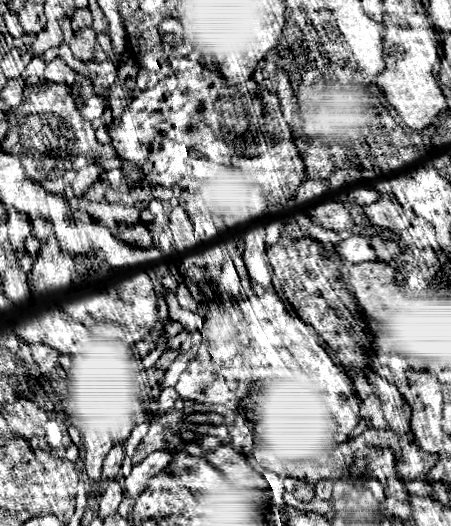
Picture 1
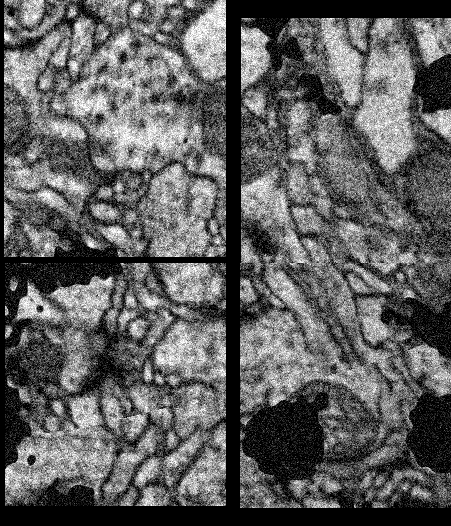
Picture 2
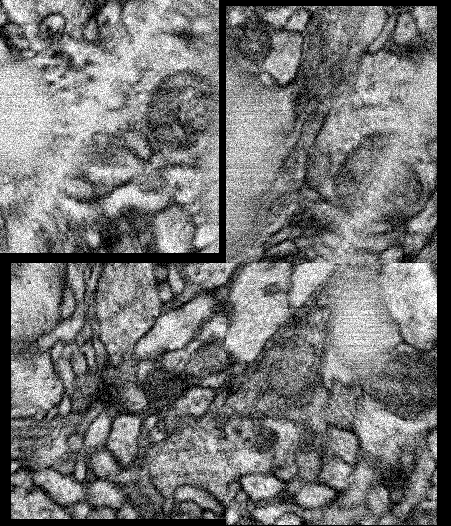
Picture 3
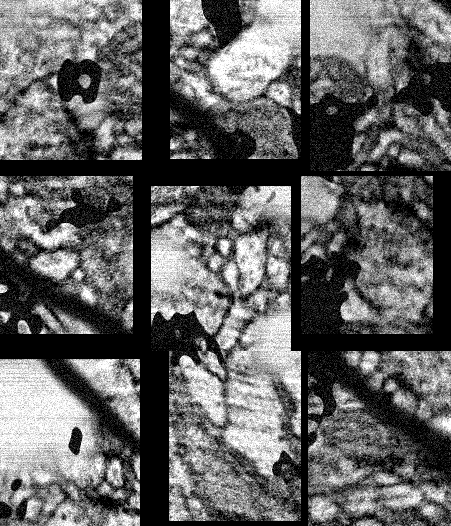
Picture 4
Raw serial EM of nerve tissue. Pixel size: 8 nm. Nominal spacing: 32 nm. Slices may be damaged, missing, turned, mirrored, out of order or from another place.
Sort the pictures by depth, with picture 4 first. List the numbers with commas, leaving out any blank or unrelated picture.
4, 2, 3, 1

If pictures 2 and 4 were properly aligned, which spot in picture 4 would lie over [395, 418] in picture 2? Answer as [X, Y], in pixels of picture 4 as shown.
[382, 72]

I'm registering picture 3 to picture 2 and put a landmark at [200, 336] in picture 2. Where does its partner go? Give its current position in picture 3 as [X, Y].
[22, 374]

